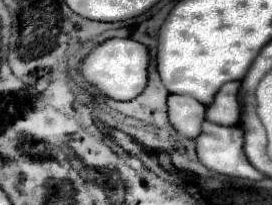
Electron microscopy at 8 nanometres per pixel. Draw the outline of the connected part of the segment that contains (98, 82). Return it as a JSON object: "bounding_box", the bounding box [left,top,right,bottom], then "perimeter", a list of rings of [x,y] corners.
{"bounding_box":[81,38,149,100],"perimeter":[[[111,38],[105,40],[103,44],[99,44],[97,48],[93,48],[83,64],[81,64],[81,74],[87,82],[91,82],[93,86],[97,86],[105,96],[113,98],[113,100],[133,100],[137,98],[147,82],[149,82],[149,50],[147,46],[143,46],[137,40],[131,38]]]}

